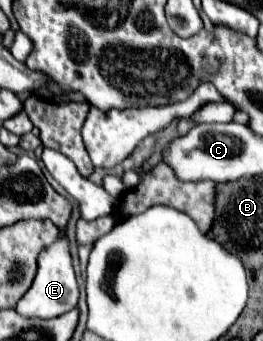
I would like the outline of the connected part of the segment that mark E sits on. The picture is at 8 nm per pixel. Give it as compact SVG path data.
M60 238L58 242L54 242L52 246L48 246L40 252L36 278L34 278L30 290L18 300L16 312L20 312L20 316L28 316L28 318L50 320L50 318L62 316L64 312L76 308L76 302L78 302L78 284L76 284L72 260L70 260L68 240Z

